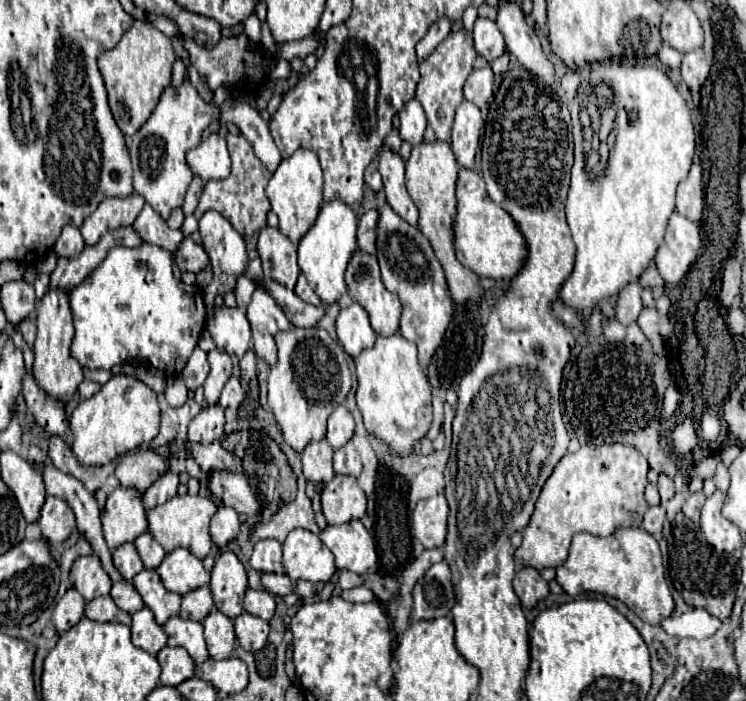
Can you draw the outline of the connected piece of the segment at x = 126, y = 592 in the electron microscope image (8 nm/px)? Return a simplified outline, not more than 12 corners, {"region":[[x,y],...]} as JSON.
{"region":[[129,582],[111,588],[113,602],[135,614],[145,604]]}

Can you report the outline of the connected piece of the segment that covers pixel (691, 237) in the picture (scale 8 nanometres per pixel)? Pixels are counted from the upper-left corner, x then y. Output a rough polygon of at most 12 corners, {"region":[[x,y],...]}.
{"region":[[673,212],[655,264],[679,284],[701,254],[699,224]]}

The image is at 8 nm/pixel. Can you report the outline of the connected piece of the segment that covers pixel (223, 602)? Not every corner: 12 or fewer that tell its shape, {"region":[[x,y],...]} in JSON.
{"region":[[233,552],[215,560],[209,586],[219,612],[243,612],[247,572]]}

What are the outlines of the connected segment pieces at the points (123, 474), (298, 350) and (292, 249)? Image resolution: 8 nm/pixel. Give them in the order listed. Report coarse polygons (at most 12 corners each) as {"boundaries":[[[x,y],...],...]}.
{"boundaries":[[[151,448],[121,458],[115,476],[121,488],[143,494],[167,462]],[[315,328],[277,334],[269,406],[297,452],[325,438],[351,388]],[[279,228],[259,232],[265,276],[293,290],[297,246]]]}

